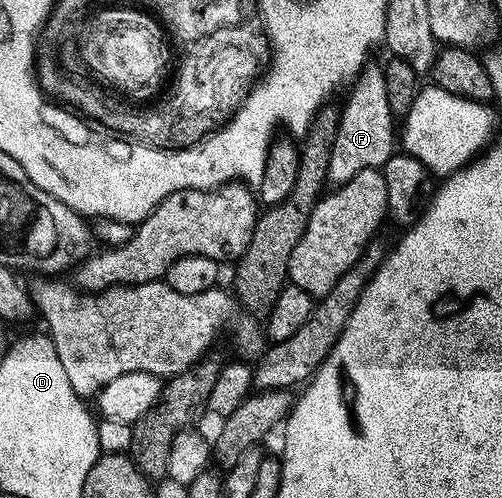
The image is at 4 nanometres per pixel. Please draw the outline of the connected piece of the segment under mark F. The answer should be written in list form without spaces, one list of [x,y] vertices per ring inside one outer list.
[[[374,62],[364,65],[352,87],[346,104],[342,105],[338,130],[331,143],[327,176],[335,186],[344,184],[363,169],[382,169],[397,148],[397,132],[393,130],[395,115],[389,109],[382,67]]]

